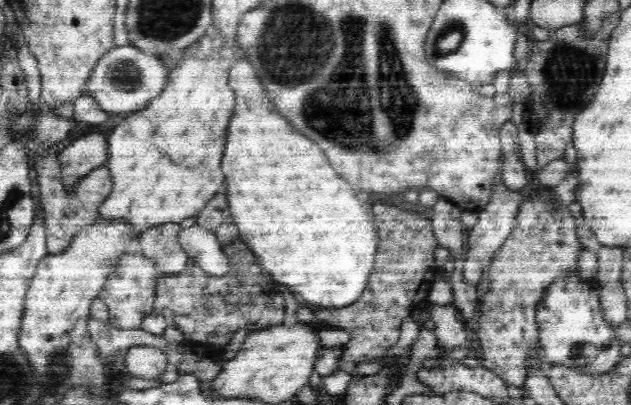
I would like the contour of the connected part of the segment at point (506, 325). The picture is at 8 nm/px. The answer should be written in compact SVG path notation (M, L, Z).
M539 193L537 197L523 202L516 215L512 232L503 242L501 249L496 251L492 265L487 269L489 287L483 300L480 301L478 339L484 353L482 366L503 378L507 385L515 385L520 388L523 388L525 379L527 379L527 366L525 365L527 363L540 365L541 363L538 354L535 354L540 340L540 329L536 320L538 303L542 300L546 287L553 283L553 280L574 273L579 254L583 249L576 232L578 219L571 216L571 212L567 208L556 211L546 209L548 200L548 196Z

